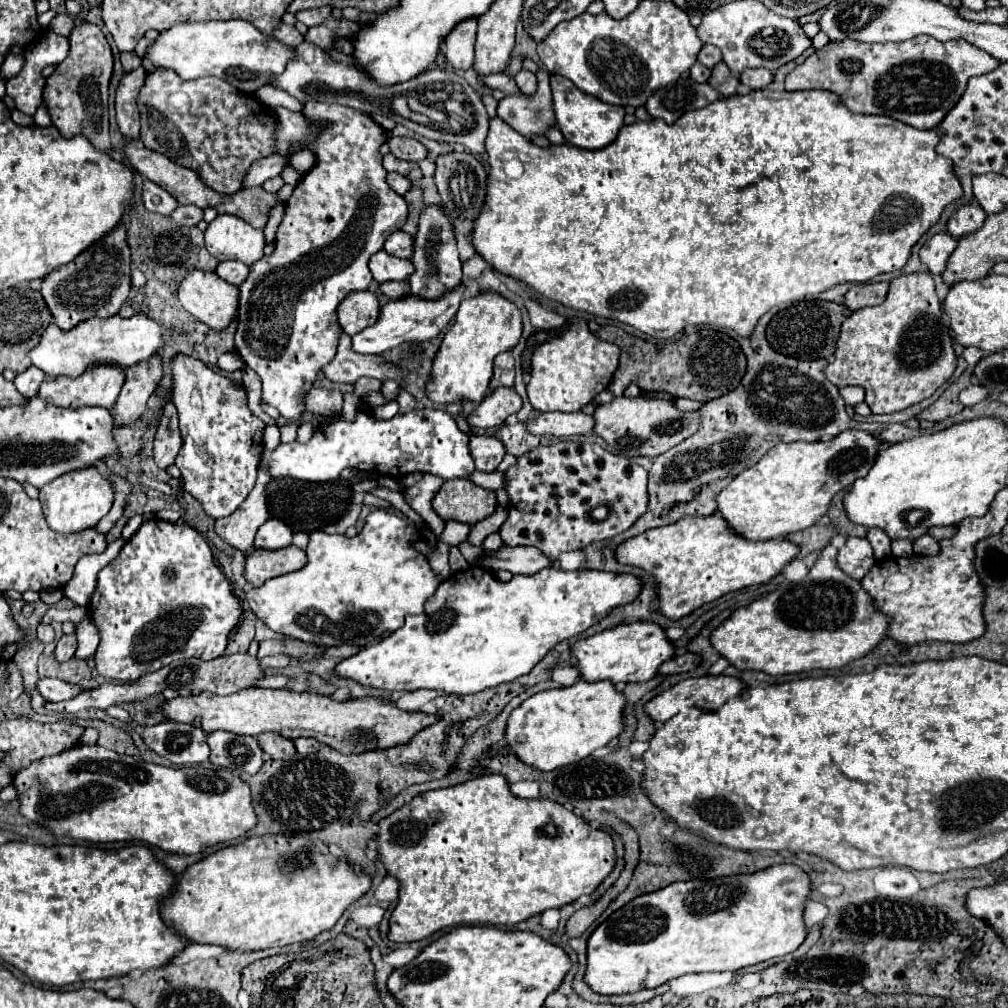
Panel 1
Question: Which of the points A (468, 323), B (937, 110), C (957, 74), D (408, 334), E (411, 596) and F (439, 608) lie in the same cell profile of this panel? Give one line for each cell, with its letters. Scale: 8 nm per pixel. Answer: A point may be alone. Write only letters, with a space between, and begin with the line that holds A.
A
B C
D
E
F

